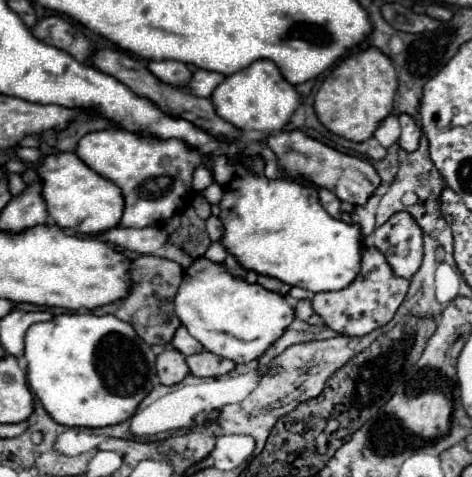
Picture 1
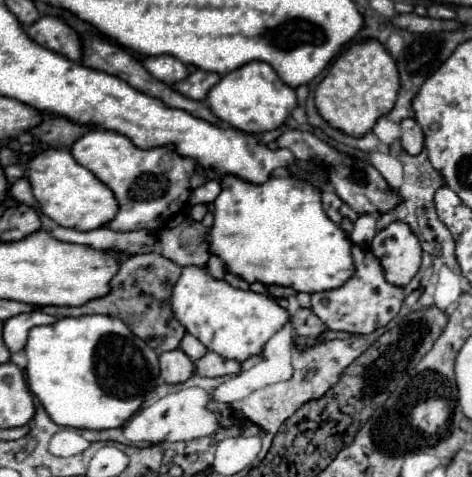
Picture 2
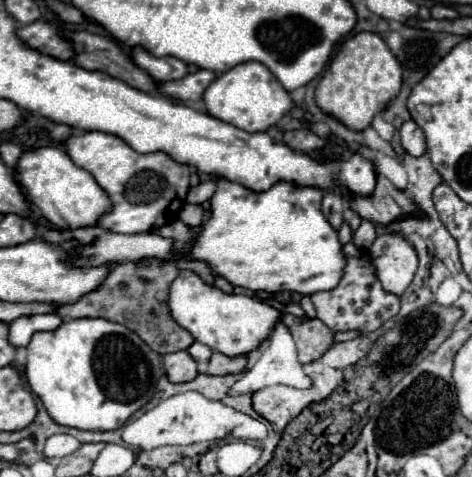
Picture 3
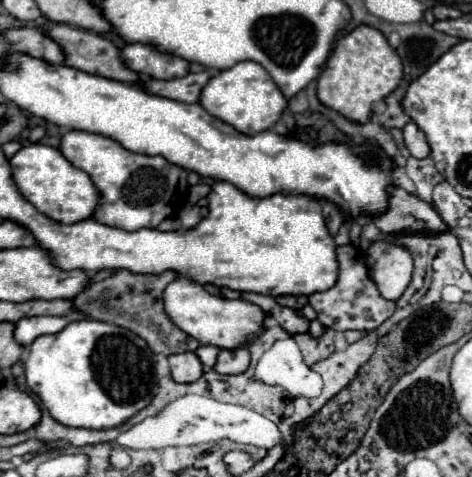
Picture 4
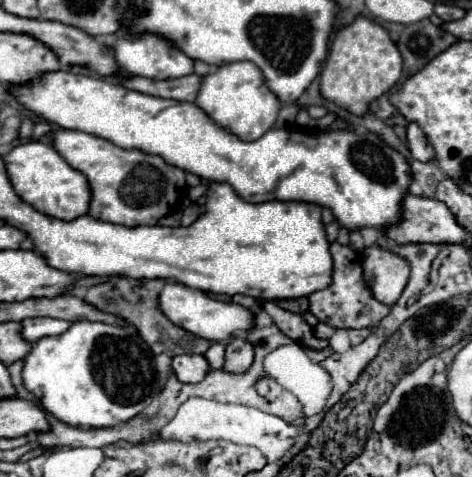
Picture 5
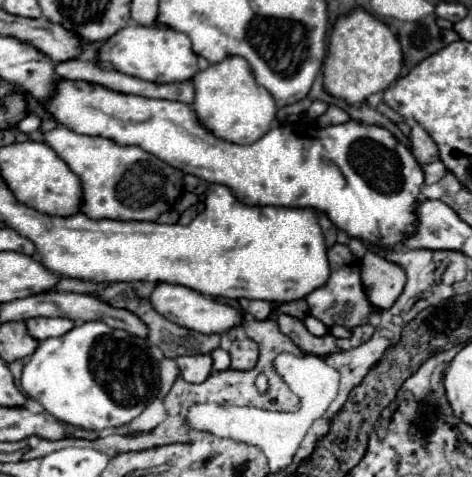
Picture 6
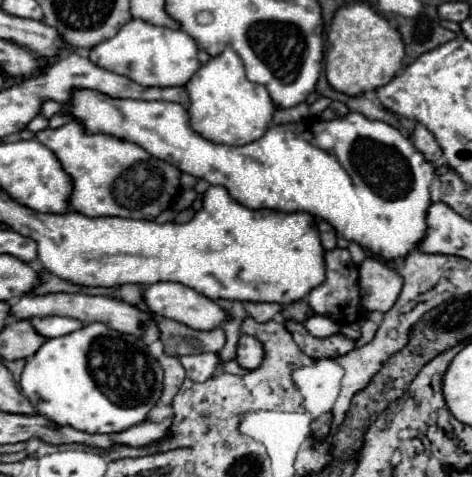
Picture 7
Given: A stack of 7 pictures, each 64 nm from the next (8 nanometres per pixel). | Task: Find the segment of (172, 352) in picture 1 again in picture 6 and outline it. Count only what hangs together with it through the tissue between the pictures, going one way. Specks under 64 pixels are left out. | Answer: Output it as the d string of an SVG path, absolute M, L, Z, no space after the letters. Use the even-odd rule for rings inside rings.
M208 354L178 356L176 366L180 370L180 378L192 384L204 382L212 374L212 358Z

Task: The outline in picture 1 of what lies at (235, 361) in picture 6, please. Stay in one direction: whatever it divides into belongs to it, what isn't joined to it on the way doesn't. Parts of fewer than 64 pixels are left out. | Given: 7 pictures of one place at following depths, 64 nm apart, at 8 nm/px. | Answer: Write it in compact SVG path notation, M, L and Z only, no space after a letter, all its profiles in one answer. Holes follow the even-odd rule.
M208 350L186 356L186 364L190 368L190 374L194 374L198 378L218 378L218 376L232 372L236 366L232 360L220 358Z

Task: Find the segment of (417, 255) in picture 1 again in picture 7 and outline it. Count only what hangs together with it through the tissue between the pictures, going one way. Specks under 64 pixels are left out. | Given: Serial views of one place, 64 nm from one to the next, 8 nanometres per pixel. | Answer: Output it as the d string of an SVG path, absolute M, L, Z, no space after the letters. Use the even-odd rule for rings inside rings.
M366 258L360 264L360 296L366 314L378 310L388 312L402 290L402 276L388 264Z

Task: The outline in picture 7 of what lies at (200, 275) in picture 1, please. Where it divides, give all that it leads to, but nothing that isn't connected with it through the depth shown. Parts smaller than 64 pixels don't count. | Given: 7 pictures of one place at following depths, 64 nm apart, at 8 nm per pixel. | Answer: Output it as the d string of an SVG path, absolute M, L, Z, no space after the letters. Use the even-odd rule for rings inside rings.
M156 282L148 286L144 290L144 302L154 314L188 324L196 330L218 328L222 322L230 320L230 314L214 300L208 300L206 296L178 282Z

